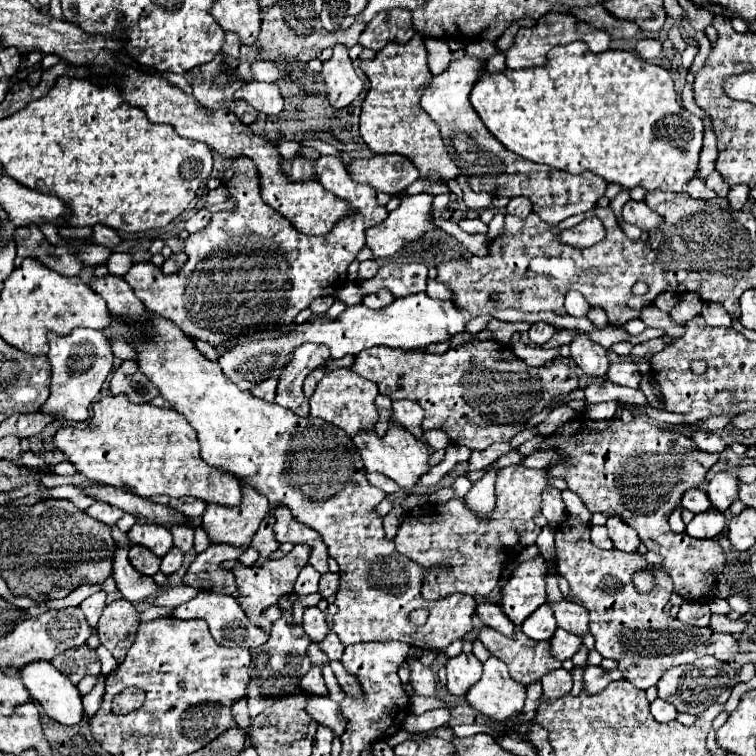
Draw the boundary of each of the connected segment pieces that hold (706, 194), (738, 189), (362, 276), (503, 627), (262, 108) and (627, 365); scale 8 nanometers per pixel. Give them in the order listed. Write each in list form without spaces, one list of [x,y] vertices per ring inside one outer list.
[[[693,178],[686,184],[686,192],[692,196],[692,198],[715,198],[717,194],[714,194],[712,190],[708,190],[706,188],[706,184],[704,184],[704,180],[700,180],[700,178]]]
[[[738,184],[738,186],[732,186],[730,188],[730,194],[728,194],[728,202],[734,210],[742,210],[744,202],[748,200],[748,194],[750,194],[750,188],[744,186],[744,184]]]
[[[366,260],[366,262],[360,262],[360,268],[358,268],[358,282],[364,282],[364,280],[370,280],[374,278],[378,272],[378,264],[376,260]]]
[[[478,602],[476,614],[486,626],[490,626],[490,628],[502,632],[502,634],[514,634],[514,624],[506,618],[506,614],[502,614],[502,608],[498,604]]]
[[[266,82],[242,84],[242,88],[236,90],[236,98],[246,100],[250,106],[264,114],[278,114],[282,110],[282,96],[276,84]]]
[[[612,362],[608,368],[608,380],[618,386],[638,388],[640,370],[634,362]]]

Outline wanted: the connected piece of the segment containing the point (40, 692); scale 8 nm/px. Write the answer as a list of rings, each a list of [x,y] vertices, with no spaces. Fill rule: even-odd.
[[[32,662],[26,670],[20,670],[20,676],[30,696],[42,704],[44,712],[52,720],[66,726],[82,722],[84,708],[78,688],[50,662]]]

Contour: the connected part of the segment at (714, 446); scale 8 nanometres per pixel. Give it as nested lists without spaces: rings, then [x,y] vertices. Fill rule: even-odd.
[[[698,430],[698,432],[692,436],[692,440],[694,440],[694,446],[696,446],[698,450],[702,450],[702,452],[722,452],[722,450],[726,448],[724,440],[722,440],[718,434],[712,434],[712,432],[702,432],[702,430]]]

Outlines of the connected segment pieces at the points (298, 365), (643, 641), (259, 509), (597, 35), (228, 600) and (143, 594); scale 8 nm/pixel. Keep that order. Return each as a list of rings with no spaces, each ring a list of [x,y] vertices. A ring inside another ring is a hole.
[[[314,344],[300,346],[294,352],[292,362],[280,374],[274,402],[292,410],[296,416],[309,416],[309,398],[304,396],[302,384],[306,376],[312,370],[324,366],[328,358],[330,350],[326,350],[326,346],[314,346]]]
[[[568,516],[564,522],[556,526],[556,572],[564,576],[570,582],[570,588],[574,596],[582,600],[582,606],[590,614],[590,632],[596,638],[596,650],[602,654],[602,658],[612,658],[618,662],[618,670],[624,674],[624,680],[632,682],[636,688],[648,690],[650,686],[656,686],[664,670],[680,664],[692,664],[696,658],[702,658],[706,654],[714,656],[720,662],[732,662],[734,656],[740,652],[738,642],[730,634],[714,632],[712,628],[698,628],[698,626],[686,626],[678,618],[672,618],[664,612],[666,598],[672,594],[672,578],[662,572],[658,566],[652,566],[646,562],[640,554],[622,554],[620,550],[600,550],[590,542],[590,522],[584,522],[576,516]],[[638,570],[652,570],[652,576],[656,580],[656,586],[640,594],[634,588],[634,574]]]
[[[246,482],[240,484],[240,506],[206,506],[206,512],[202,516],[202,528],[206,530],[210,544],[230,544],[248,548],[262,518],[270,512],[270,508],[266,506],[266,498],[262,498],[256,490],[250,490]]]
[[[546,14],[538,20],[538,24],[534,28],[520,28],[516,34],[516,40],[512,44],[512,48],[506,52],[506,66],[512,70],[522,70],[522,68],[532,68],[532,66],[542,66],[546,52],[552,46],[558,44],[570,44],[574,40],[586,42],[590,52],[598,54],[604,52],[610,46],[610,36],[602,30],[594,30],[592,26],[586,26],[586,22],[578,22],[578,18],[570,18],[568,14]]]
[[[198,592],[196,598],[180,604],[174,608],[172,612],[174,616],[178,616],[180,620],[192,620],[192,618],[200,618],[210,626],[210,632],[214,636],[214,640],[222,646],[244,646],[244,648],[258,648],[260,644],[266,642],[266,634],[262,634],[262,630],[258,630],[256,626],[250,626],[250,620],[244,616],[244,612],[240,610],[236,598],[232,596],[220,596],[220,594],[202,594]]]
[[[130,542],[116,548],[112,576],[116,580],[116,588],[120,590],[122,598],[126,598],[128,602],[140,602],[152,596],[154,592],[158,592],[158,584],[150,576],[138,574],[138,570],[130,566],[128,550],[130,550]]]

